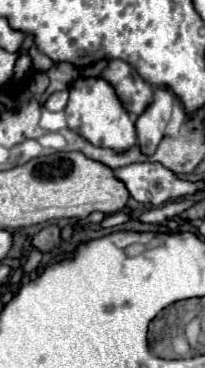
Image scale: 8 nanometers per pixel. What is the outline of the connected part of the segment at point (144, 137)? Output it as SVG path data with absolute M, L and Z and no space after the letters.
M156 88L154 102L140 118L136 118L136 138L142 154L152 156L156 152L160 140L164 138L164 128L170 120L172 106L174 106L174 96L168 90Z

